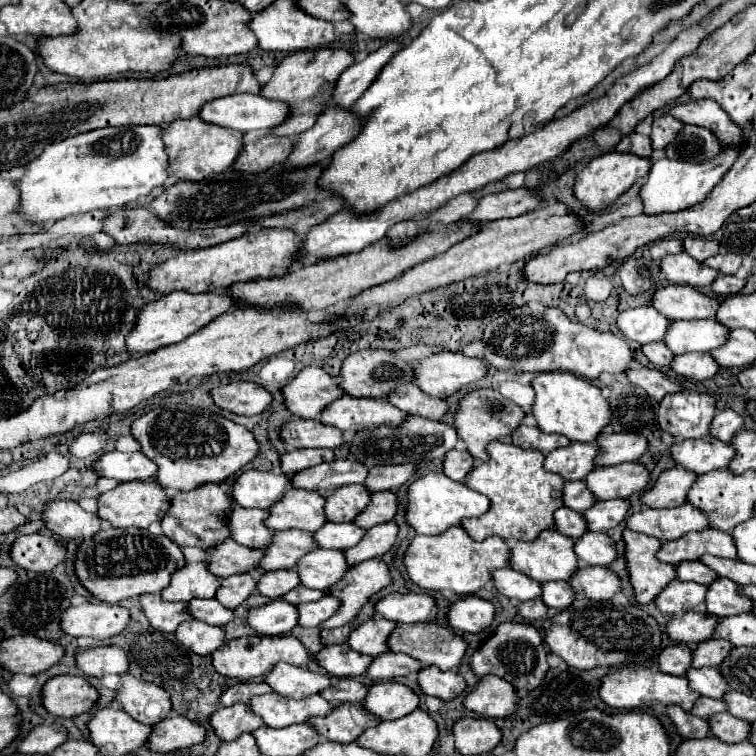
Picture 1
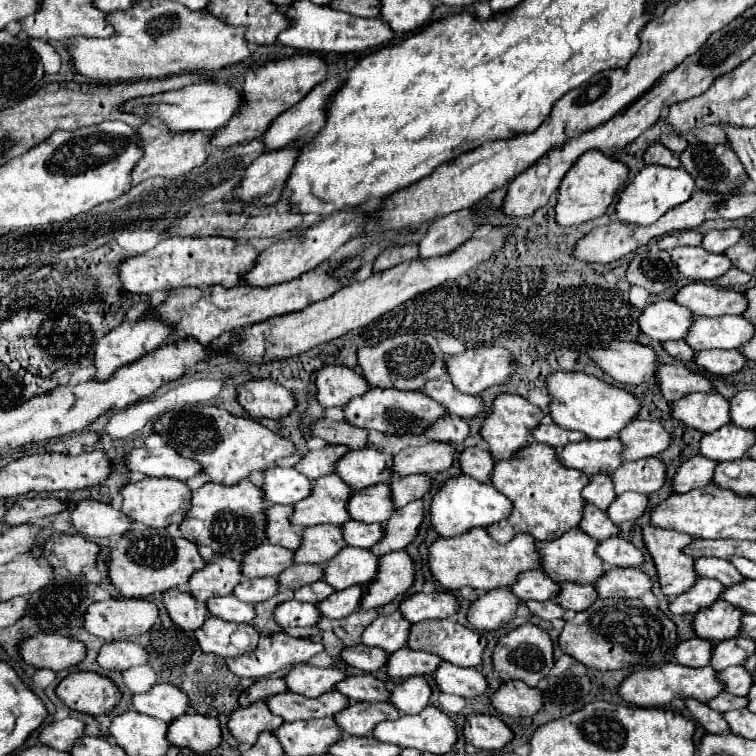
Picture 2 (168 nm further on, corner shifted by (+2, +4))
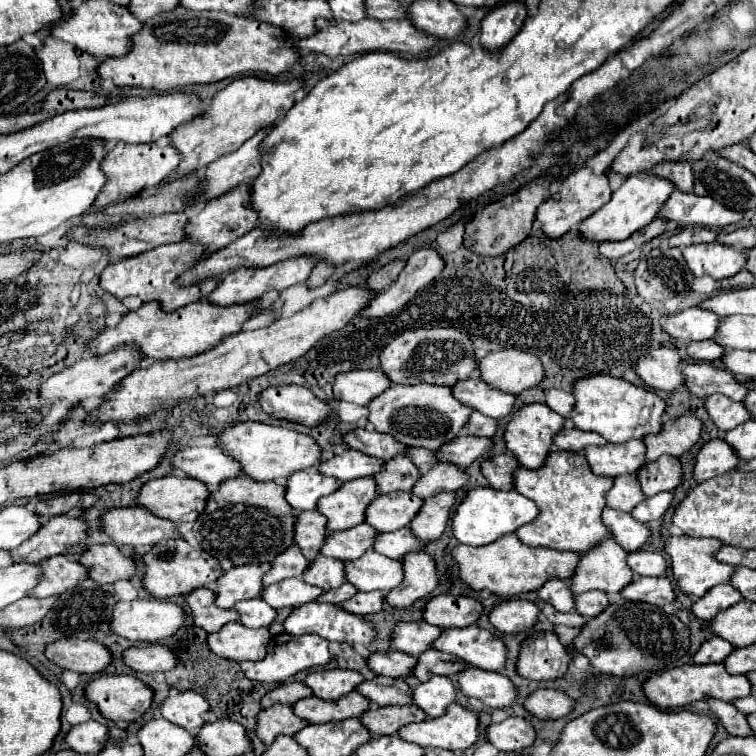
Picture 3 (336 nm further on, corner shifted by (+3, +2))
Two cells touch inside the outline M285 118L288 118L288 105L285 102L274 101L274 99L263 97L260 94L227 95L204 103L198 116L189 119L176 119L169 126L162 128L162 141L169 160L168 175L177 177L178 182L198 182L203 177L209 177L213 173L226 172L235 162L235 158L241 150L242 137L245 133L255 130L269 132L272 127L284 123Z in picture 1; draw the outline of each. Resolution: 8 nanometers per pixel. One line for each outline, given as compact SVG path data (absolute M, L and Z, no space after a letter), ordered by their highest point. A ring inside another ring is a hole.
M234 94L204 103L198 112L198 116L204 123L239 131L241 134L255 130L269 132L272 127L284 123L285 118L288 118L288 105L285 102L274 101L274 99L263 97L260 94Z
M199 116L176 119L169 126L162 128L161 135L169 160L168 175L177 177L178 182L198 182L213 173L226 172L235 162L244 137L239 131L204 123Z

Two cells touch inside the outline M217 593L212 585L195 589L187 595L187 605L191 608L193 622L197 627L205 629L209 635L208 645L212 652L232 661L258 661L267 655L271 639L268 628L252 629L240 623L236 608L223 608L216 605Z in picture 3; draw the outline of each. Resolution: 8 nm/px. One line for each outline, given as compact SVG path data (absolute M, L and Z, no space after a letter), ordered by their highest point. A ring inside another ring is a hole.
M212 585L195 589L187 595L187 605L191 608L193 622L208 633L219 631L231 621L239 621L236 608L223 608L216 605L217 593Z
M231 621L219 631L209 633L207 642L212 652L232 661L258 661L267 655L271 634L268 628L252 629Z

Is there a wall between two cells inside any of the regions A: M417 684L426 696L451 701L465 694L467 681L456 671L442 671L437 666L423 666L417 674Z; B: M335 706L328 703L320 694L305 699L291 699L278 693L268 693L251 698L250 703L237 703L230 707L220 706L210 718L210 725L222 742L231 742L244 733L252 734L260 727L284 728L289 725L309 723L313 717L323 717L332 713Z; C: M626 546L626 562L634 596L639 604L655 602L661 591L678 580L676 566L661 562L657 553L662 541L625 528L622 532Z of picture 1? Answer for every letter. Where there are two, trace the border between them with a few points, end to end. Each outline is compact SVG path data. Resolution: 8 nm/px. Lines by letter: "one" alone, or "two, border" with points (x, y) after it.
A: one
B: two, border (249, 704), (249, 707), (263, 721), (265, 726)
C: one

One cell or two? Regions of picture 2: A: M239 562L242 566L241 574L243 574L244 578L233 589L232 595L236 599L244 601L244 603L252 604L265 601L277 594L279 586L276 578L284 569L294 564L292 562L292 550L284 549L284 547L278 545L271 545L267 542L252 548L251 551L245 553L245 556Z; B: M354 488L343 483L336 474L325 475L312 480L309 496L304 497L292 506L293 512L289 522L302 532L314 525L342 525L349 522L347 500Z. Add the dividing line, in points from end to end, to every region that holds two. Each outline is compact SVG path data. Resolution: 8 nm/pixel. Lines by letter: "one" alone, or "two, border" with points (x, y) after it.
A: two, border (244, 578), (259, 576), (273, 576), (275, 578)
B: one

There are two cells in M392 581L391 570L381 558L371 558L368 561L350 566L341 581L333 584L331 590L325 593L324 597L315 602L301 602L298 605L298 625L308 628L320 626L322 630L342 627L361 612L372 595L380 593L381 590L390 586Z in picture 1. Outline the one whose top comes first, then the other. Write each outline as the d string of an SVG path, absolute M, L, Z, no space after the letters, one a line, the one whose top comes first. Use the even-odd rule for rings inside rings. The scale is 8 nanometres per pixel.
M371 558L350 566L341 581L333 584L328 591L329 594L341 599L341 606L332 617L321 623L320 628L335 629L351 622L366 606L372 595L380 593L390 586L392 581L391 570L381 558Z
M328 592L318 601L298 605L298 625L300 627L318 627L339 610L341 599Z

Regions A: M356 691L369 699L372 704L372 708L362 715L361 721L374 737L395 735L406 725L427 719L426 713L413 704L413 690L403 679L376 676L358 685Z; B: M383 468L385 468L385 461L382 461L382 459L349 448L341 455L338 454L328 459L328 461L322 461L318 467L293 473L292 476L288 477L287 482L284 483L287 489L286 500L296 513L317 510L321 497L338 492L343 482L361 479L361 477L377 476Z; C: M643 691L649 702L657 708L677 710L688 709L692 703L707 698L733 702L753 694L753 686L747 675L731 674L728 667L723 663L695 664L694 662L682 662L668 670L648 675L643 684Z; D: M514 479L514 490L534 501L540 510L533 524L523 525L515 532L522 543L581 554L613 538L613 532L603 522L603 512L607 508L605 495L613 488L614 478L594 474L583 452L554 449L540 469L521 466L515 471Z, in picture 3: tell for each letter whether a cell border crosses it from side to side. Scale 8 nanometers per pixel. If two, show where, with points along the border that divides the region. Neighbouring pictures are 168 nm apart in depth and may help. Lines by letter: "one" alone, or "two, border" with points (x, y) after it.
A: two, border (412, 704), (375, 705), (372, 707)
B: two, border (318, 467), (320, 472), (337, 477), (342, 482)
C: one
D: one

